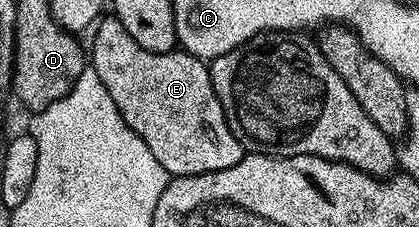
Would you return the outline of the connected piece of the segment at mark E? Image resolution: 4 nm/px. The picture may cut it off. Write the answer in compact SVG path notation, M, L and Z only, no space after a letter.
M115 16L101 17L95 23L95 30L92 50L90 46L90 69L98 72L102 84L106 84L106 92L110 92L114 104L118 104L118 112L122 112L122 120L126 120L126 124L130 124L130 128L146 140L146 148L154 152L154 160L158 160L170 176L218 172L238 164L238 160L244 158L246 151L234 132L230 132L222 104L214 92L211 69L205 59L196 58L183 48L161 54L146 52L146 48L131 38L130 32L122 28Z

